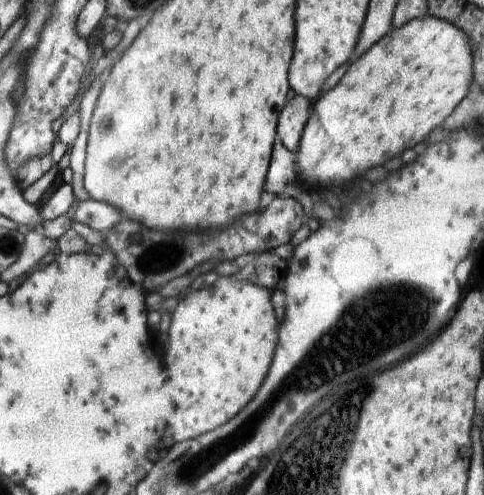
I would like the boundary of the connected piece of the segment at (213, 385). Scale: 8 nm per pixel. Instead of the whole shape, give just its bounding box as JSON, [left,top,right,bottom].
[163,277,277,441]

